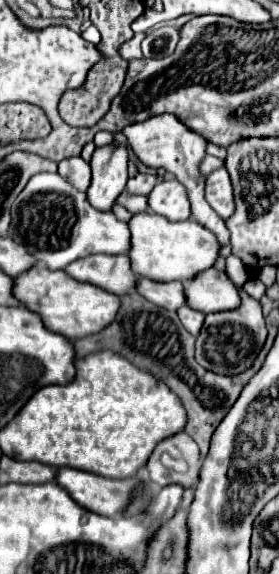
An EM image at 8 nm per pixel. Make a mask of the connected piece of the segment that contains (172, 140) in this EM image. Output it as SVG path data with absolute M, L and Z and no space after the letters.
M158 114L158 116L152 116L144 122L134 122L134 124L128 124L124 126L124 136L128 138L128 146L132 146L134 154L146 164L146 166L152 166L152 168L166 168L168 172L176 174L176 180L180 184L186 186L186 192L188 192L188 200L190 200L190 218L194 222L198 222L200 226L208 228L218 242L222 242L222 246L228 246L230 244L230 234L224 226L224 220L216 214L216 210L212 210L212 206L206 202L204 198L204 180L206 176L202 176L198 172L198 164L200 160L204 158L206 154L206 140L192 132L188 126L184 126L174 114Z

